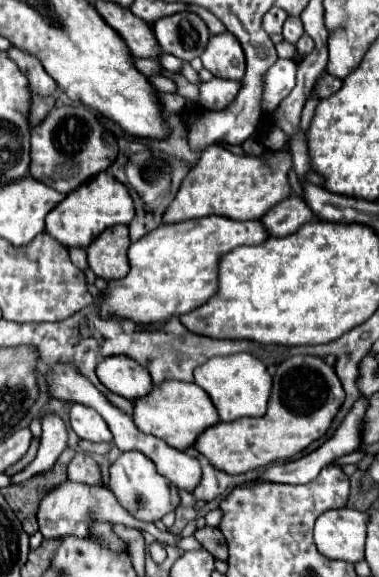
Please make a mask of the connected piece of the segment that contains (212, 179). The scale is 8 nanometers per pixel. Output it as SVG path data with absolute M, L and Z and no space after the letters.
M209 146L183 180L177 198L163 214L163 224L177 224L183 220L195 220L203 216L227 216L231 220L257 220L271 206L285 200L291 194L287 172L291 168L291 156L283 150L275 152L269 162L261 162L255 156L237 156L221 146Z

